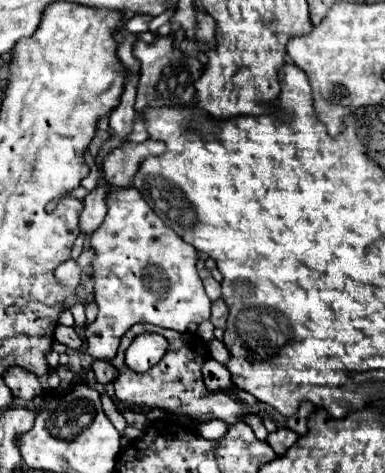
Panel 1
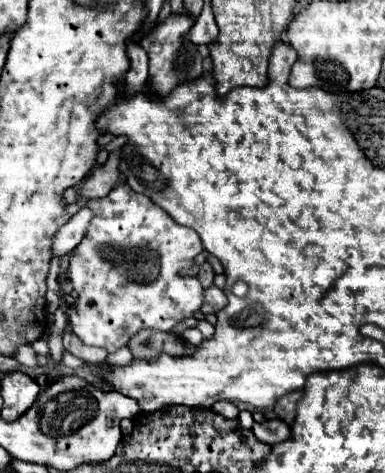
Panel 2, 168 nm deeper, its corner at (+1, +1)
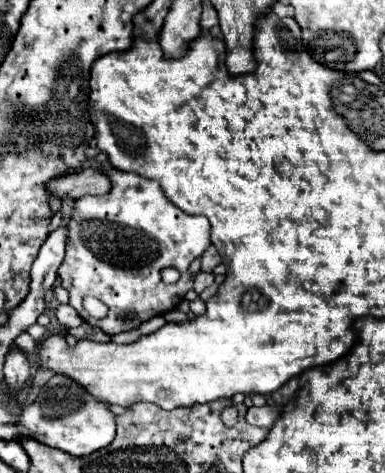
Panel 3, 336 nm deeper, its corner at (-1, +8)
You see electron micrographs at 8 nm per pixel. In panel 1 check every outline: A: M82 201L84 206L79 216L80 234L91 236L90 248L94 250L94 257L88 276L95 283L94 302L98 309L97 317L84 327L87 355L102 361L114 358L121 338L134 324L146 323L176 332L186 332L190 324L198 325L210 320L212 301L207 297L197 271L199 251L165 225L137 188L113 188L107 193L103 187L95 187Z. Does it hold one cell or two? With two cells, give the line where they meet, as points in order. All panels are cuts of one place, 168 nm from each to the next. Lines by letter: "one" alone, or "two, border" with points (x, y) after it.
A: two, border (108, 193), (104, 197), (106, 213), (101, 223), (90, 235)

